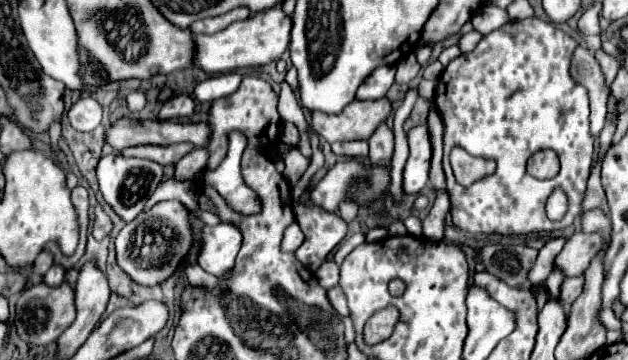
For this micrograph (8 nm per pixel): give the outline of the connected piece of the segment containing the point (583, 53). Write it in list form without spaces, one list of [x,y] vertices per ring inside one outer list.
[[[578,46],[574,52],[570,72],[572,78],[584,84],[590,92],[590,134],[598,138],[606,122],[606,98],[610,94],[610,88],[604,84],[604,76],[596,58],[582,46]]]

